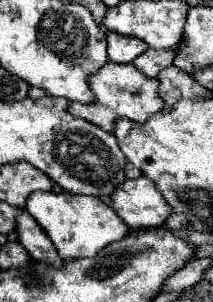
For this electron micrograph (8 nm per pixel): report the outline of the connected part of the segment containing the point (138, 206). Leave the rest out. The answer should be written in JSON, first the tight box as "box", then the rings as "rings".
{"box":[111,179,173,229],"rings":[[[125,179],[111,195],[113,211],[125,221],[129,229],[159,227],[173,213],[157,187],[147,179]]]}

